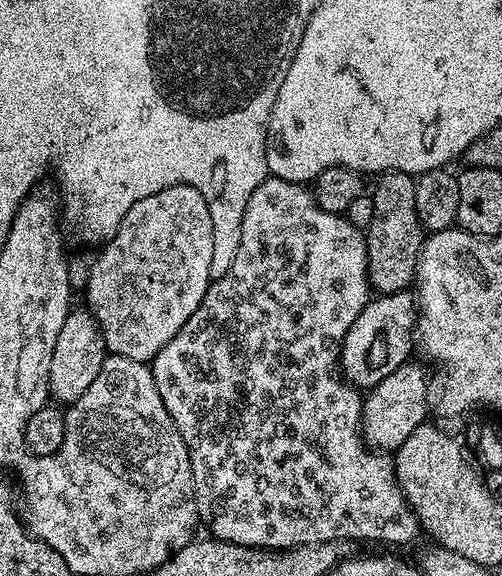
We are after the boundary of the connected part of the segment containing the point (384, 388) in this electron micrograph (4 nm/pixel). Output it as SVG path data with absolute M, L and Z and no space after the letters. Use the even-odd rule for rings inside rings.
M408 364L392 374L384 373L383 379L370 387L363 398L361 437L376 452L399 450L415 429L428 421L427 410L429 414L429 386L427 390L427 374L421 367Z

